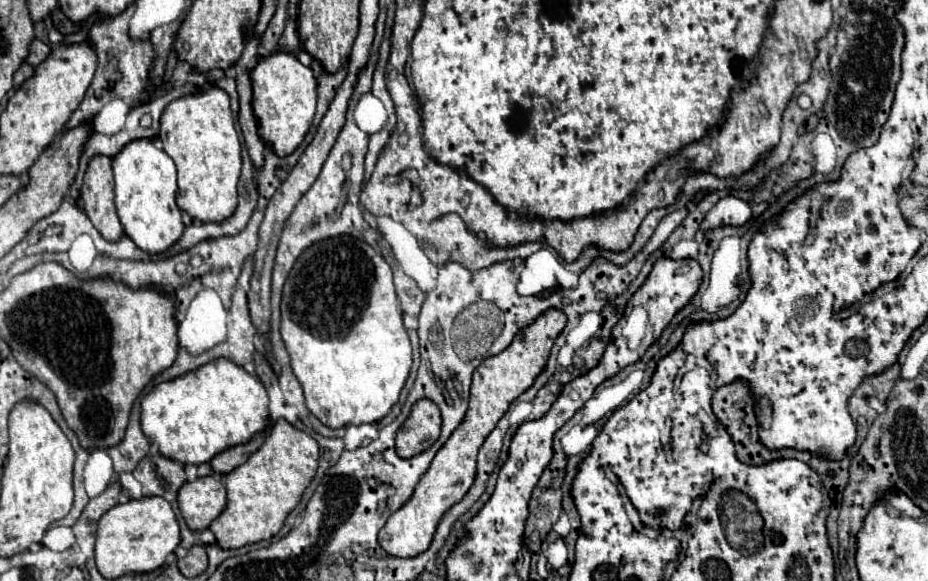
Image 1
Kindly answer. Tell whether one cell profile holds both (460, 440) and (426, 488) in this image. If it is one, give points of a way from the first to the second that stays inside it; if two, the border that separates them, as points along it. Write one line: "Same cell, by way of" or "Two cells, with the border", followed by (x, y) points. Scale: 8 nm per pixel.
Same cell, by way of (444, 466)

